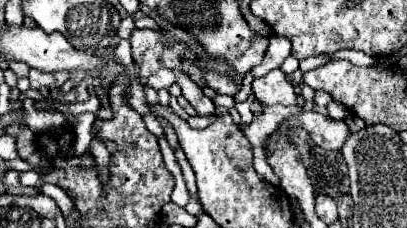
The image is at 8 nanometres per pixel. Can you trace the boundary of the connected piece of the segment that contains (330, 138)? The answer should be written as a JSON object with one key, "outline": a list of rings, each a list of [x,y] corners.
{"outline":[[[305,112],[299,118],[289,118],[279,128],[295,128],[295,126],[303,126],[309,132],[311,140],[325,150],[341,150],[347,140],[347,134],[351,134],[343,120],[333,120],[317,112]]]}

